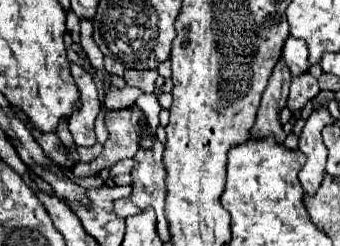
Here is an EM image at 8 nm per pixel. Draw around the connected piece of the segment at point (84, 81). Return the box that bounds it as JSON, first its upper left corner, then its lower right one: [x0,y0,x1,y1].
[68,63,100,145]

